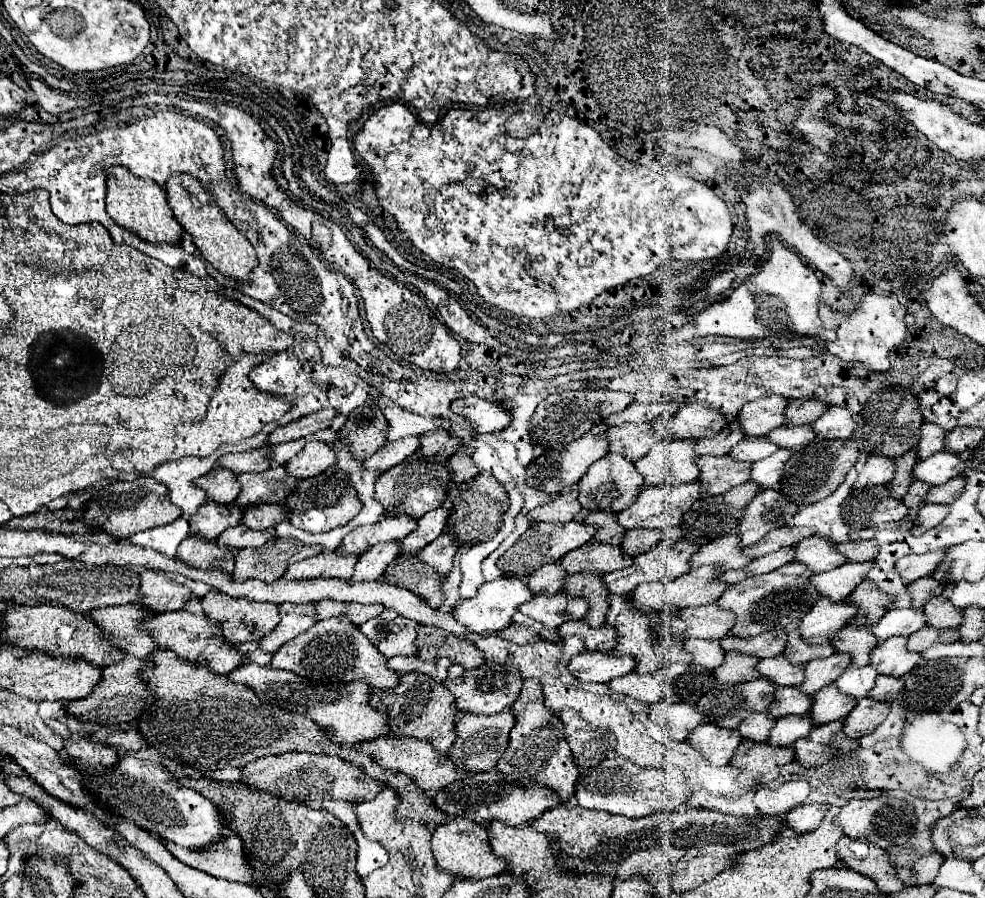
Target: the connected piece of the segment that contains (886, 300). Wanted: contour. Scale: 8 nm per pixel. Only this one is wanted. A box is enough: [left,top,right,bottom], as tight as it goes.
[820,290,908,372]

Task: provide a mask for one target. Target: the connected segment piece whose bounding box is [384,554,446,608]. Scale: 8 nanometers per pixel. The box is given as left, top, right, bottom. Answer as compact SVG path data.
M406 554L398 558L398 562L394 562L390 570L386 570L384 578L388 582L414 590L416 594L422 594L430 602L430 606L440 608L440 604L446 598L442 592L442 584L446 578L440 576L432 566L422 562L416 554Z

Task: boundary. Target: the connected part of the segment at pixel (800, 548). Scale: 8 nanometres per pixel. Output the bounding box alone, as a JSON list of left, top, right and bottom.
[796,536,846,572]

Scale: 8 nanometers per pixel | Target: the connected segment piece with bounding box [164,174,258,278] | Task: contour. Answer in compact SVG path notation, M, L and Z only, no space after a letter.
M190 174L170 176L166 180L164 190L168 194L168 204L174 212L174 218L192 236L192 242L196 244L196 248L202 252L202 256L214 268L218 268L222 274L234 276L234 278L246 278L246 274L250 274L250 270L254 270L254 266L258 264L254 248L250 246L246 236L242 236L232 226L232 222L226 218L226 214L216 204L214 196L202 186L202 182L198 178L192 178Z

